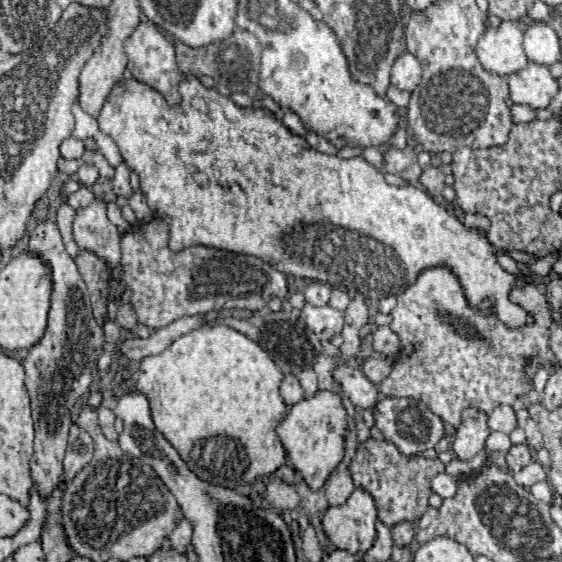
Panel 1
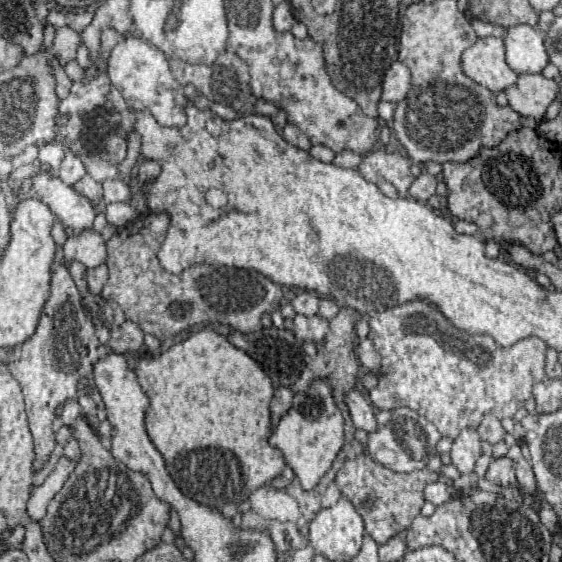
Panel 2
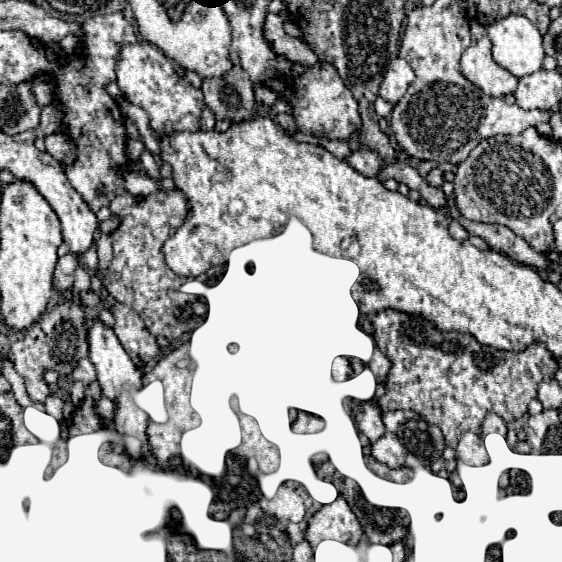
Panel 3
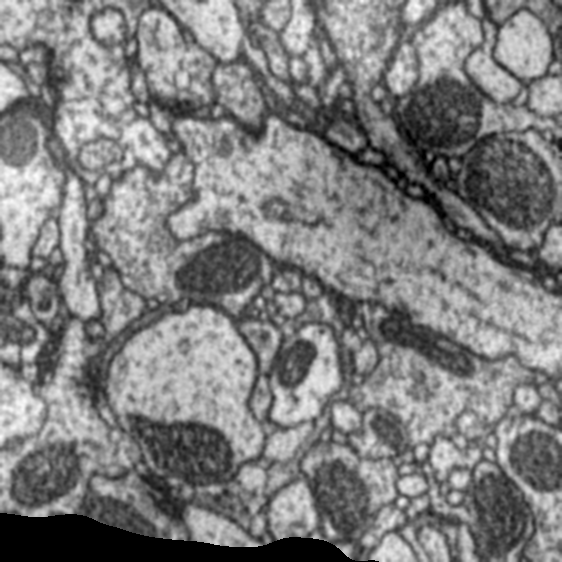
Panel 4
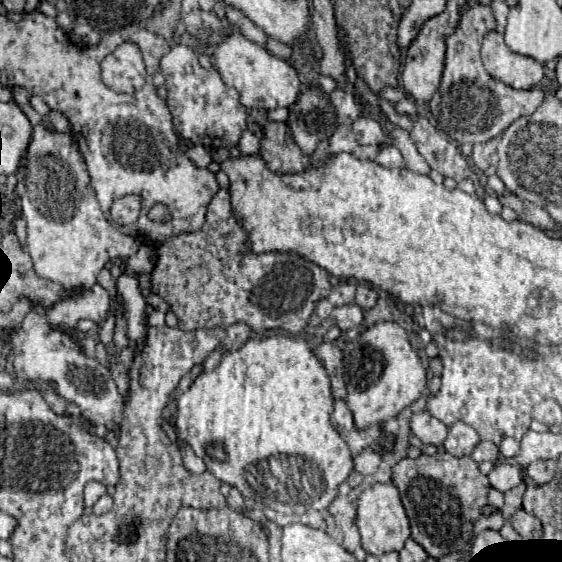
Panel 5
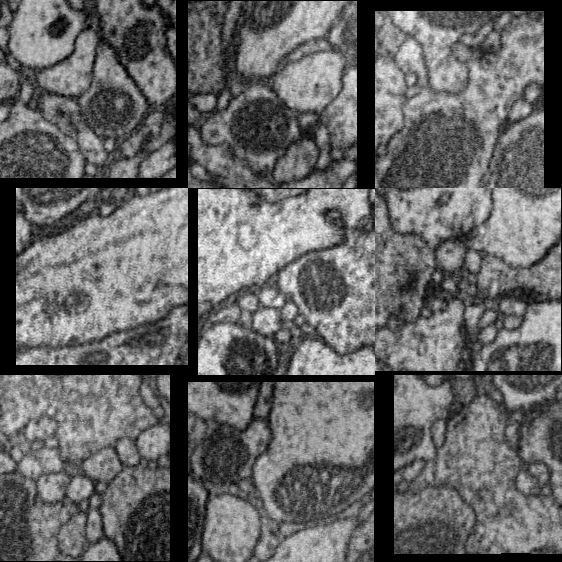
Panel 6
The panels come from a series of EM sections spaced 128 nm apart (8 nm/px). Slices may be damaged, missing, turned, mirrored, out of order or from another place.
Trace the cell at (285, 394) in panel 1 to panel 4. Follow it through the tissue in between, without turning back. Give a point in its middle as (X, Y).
(262, 398)

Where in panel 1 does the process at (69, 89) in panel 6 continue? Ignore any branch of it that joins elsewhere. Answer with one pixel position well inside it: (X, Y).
(500, 50)

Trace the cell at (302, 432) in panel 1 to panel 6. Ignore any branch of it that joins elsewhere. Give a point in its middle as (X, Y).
(231, 368)

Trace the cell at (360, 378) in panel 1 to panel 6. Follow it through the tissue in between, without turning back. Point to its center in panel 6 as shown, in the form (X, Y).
(154, 443)

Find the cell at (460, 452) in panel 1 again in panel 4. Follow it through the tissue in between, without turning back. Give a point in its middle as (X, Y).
(444, 457)

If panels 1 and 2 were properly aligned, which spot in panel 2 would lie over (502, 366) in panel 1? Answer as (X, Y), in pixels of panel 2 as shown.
(490, 377)

